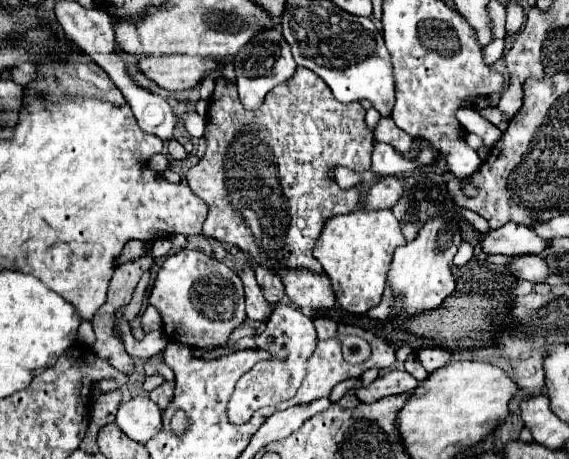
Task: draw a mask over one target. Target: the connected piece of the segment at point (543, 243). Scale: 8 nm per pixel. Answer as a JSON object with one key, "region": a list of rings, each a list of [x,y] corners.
{"region":[[[507,222],[503,228],[481,234],[479,246],[485,254],[519,256],[519,254],[541,254],[543,248],[547,248],[547,240],[535,236],[531,228]]]}

